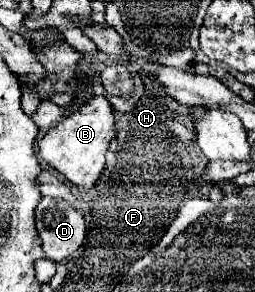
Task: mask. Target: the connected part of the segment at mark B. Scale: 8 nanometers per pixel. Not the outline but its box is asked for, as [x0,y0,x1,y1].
[39,95,115,189]

